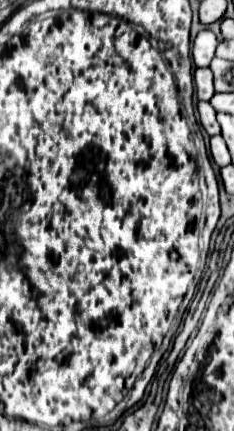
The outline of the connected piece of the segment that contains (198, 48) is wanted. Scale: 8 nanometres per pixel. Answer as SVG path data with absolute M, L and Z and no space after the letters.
M205 29L197 35L195 43L193 43L193 61L197 67L209 67L211 59L215 57L215 49L217 49L217 37L213 31Z

